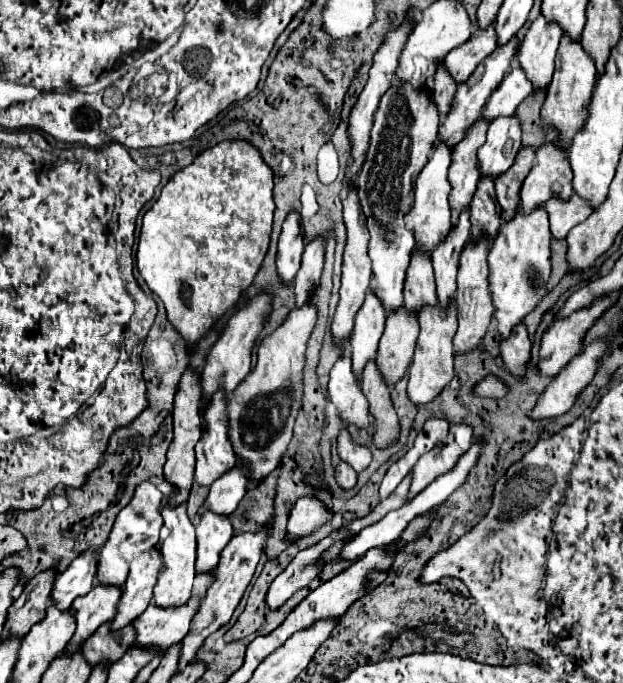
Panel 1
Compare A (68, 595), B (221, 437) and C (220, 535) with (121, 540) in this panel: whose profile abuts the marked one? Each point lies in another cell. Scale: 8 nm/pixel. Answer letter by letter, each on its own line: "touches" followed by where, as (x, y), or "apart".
A: touches (97, 565)
B: apart
C: apart

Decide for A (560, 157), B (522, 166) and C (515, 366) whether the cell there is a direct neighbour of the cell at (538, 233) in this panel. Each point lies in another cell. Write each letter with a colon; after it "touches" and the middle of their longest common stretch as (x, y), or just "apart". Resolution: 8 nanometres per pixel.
A: touches (532, 209)
B: touches (512, 215)
C: touches (512, 329)

